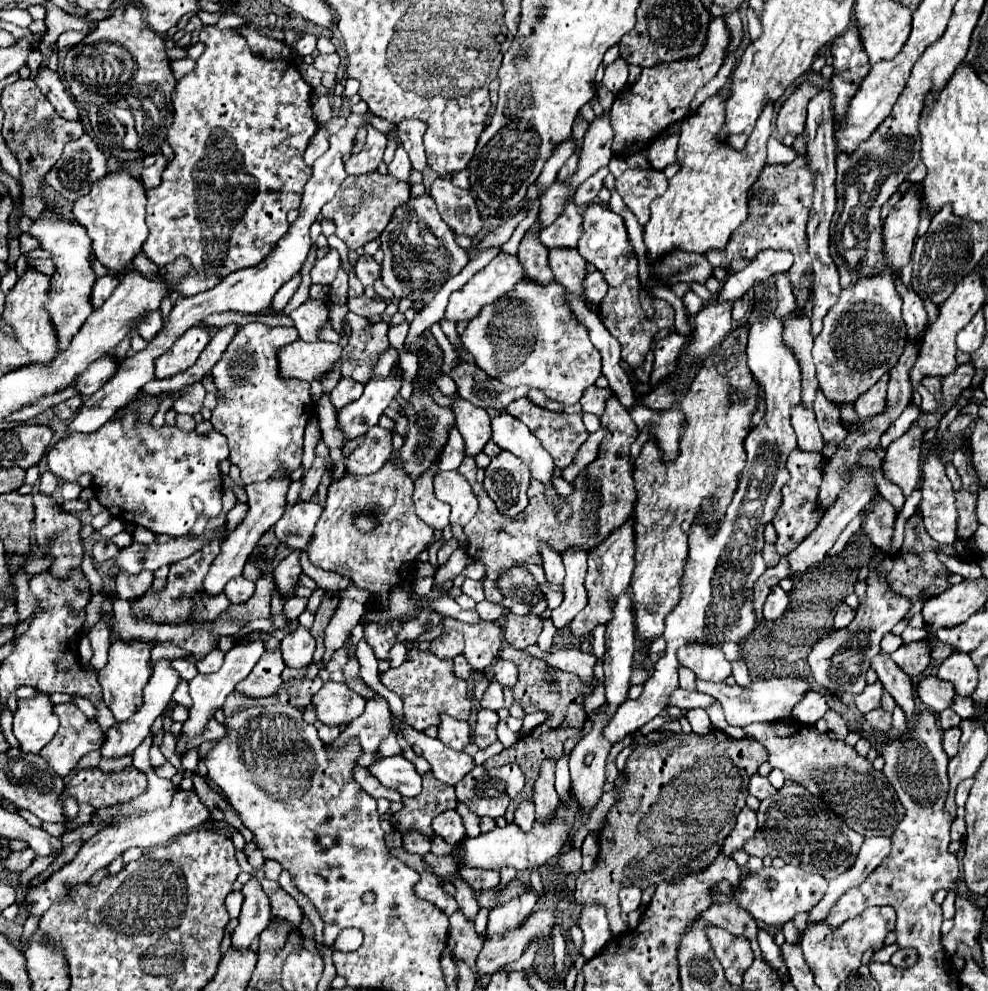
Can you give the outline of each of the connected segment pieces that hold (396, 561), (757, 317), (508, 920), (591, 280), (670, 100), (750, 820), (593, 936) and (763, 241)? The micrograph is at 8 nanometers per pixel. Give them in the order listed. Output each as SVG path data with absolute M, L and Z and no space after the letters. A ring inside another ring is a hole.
M388 461L374 475L346 475L342 481L332 481L326 509L316 525L314 541L308 547L308 557L316 567L348 575L352 585L364 587L372 593L378 611L368 611L362 617L364 621L370 621L364 627L364 639L372 645L376 657L380 659L388 659L388 651L394 643L418 639L424 633L424 623L432 621L436 627L440 621L440 615L432 609L414 609L416 599L420 597L412 591L412 563L416 561L418 553L424 551L424 545L432 539L434 531L416 517L412 491L414 485L410 477L402 471L402 465L394 461ZM368 503L376 503L382 509L376 515L378 527L370 533L360 533L354 527L354 517ZM404 615L412 621L390 621Z
M768 279L768 283L756 283L754 287L754 307L748 315L748 367L766 393L766 417L760 425L750 431L744 441L746 447L746 467L742 471L742 479L734 493L734 499L718 523L718 533L708 535L702 523L694 525L690 531L690 549L684 565L682 579L682 595L678 605L664 619L664 639L666 651L662 659L654 665L654 673L644 683L642 695L634 701L624 701L616 715L604 727L604 737L610 743L618 743L628 735L634 735L644 723L652 721L666 709L668 695L678 689L678 657L676 649L686 643L714 643L722 645L726 639L738 643L748 637L754 629L754 609L752 609L752 587L756 579L766 571L762 559L764 545L764 525L772 521L776 509L780 507L780 489L788 483L790 475L786 469L786 459L792 449L796 449L796 433L790 423L790 409L798 405L802 393L800 365L792 351L788 351L782 341L784 323L772 317L776 311L776 279Z
M528 885L528 891L524 891L520 899L510 899L508 903L494 907L488 919L488 935L504 933L504 931L520 927L522 921L534 911L536 901L538 901L538 893Z
M594 271L586 277L586 283L584 283L584 291L586 291L586 297L592 301L592 303L600 303L608 291L608 283L604 281L604 277L600 275L600 271Z
M716 17L710 23L708 39L700 57L682 59L674 63L660 63L652 69L642 69L638 81L634 85L624 87L624 91L616 96L610 109L611 125L615 133L612 143L614 153L622 155L622 153L644 151L672 123L684 119L694 93L700 87L704 87L710 79L714 79L718 69L722 67L728 43L730 35L726 31L726 25L720 17Z
M744 807L736 817L734 829L730 831L730 835L724 841L724 847L722 847L724 855L730 857L732 851L742 849L744 841L750 839L754 833L756 833L756 813L752 809L748 809L748 807Z
M584 907L576 917L574 923L582 929L584 941L582 941L582 955L592 959L594 955L600 953L604 943L612 939L612 931L608 927L608 917L604 907Z
M798 155L792 163L786 163L786 165L766 165L762 169L758 181L748 191L748 219L734 231L734 235L730 237L730 243L724 251L708 251L706 259L714 267L722 267L728 273L736 273L736 271L742 271L762 249L786 249L786 251L792 251L792 255L794 255L792 283L798 283L806 273L812 273L812 263L810 263L808 245L806 245L806 223L808 223L810 209L812 209L812 187L814 187L812 181L814 181L814 177L806 165L804 155Z

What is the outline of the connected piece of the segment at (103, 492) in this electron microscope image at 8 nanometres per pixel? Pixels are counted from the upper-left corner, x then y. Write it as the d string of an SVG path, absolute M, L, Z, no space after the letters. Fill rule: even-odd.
M136 395L131 402L133 401L138 405L136 414L134 405L128 403L124 407L126 415L110 419L98 431L92 431L88 435L80 435L80 433L68 435L66 439L60 439L58 443L54 443L46 455L50 471L62 481L76 481L80 477L80 473L88 471L94 477L96 499L112 513L112 517L118 517L132 525L142 525L146 529L152 529L154 533L166 533L172 537L184 535L186 529L192 529L192 525L198 517L202 517L202 515L216 517L222 511L222 475L220 475L218 463L222 459L228 459L226 437L220 435L220 431L210 431L210 433L198 435L196 429L182 431L182 429L170 427L170 425L154 429L150 421L152 421L154 413L158 411L156 397L154 395ZM192 497L204 499L202 513L198 513L192 507Z

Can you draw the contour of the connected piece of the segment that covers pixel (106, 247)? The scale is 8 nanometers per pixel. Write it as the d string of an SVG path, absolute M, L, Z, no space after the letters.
M118 169L92 185L90 193L76 199L72 213L80 225L86 227L96 259L106 265L112 273L124 273L134 255L140 251L144 239L148 237L146 227L146 189L128 171Z

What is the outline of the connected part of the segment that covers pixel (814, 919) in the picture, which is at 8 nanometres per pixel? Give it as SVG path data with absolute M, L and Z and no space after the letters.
M888 837L864 839L854 865L848 869L848 873L844 873L844 875L840 875L834 881L828 883L828 891L826 891L824 899L808 913L806 925L824 921L828 911L830 911L830 907L838 901L838 897L842 893L846 893L850 887L860 885L882 863L882 859L888 855L888 851L890 851L890 839Z

